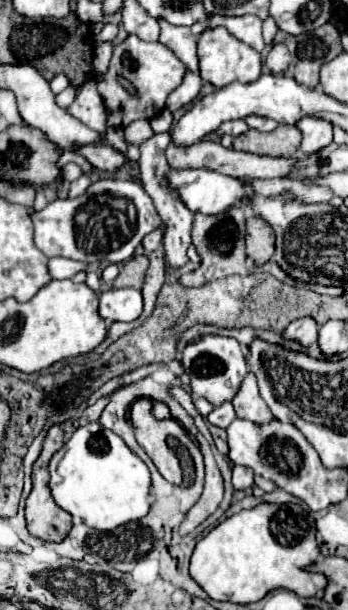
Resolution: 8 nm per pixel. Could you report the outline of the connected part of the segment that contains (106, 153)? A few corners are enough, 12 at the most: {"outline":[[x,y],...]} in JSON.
{"outline":[[103,144],[77,146],[73,152],[95,168],[115,172],[125,162]]}

